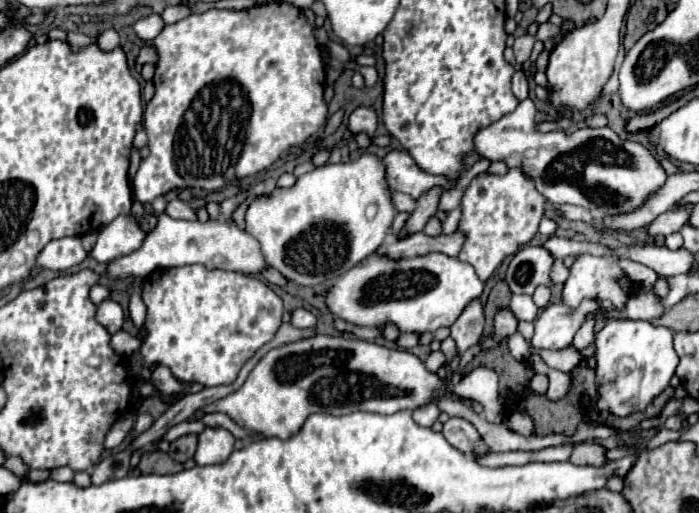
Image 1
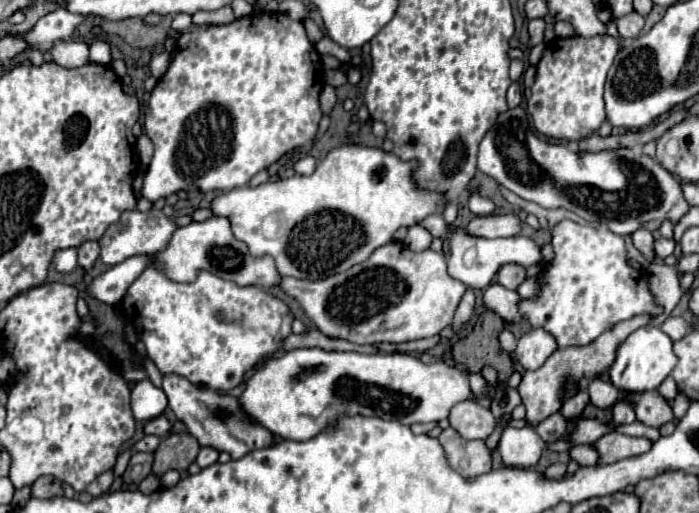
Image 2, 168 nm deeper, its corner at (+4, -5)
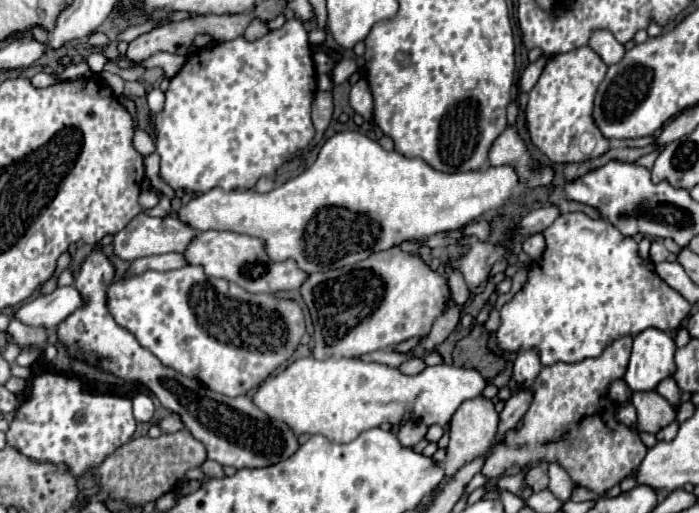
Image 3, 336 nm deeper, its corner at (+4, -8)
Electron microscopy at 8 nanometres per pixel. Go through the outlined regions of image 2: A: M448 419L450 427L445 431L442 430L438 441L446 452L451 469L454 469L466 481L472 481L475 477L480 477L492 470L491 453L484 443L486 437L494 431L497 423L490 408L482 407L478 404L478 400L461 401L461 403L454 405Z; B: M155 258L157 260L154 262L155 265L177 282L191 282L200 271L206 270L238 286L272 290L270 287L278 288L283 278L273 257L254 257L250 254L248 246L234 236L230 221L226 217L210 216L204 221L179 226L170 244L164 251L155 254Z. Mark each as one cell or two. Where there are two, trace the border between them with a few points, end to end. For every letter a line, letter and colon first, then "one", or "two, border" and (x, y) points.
A: two, border (450, 426), (467, 440), (483, 440)
B: one

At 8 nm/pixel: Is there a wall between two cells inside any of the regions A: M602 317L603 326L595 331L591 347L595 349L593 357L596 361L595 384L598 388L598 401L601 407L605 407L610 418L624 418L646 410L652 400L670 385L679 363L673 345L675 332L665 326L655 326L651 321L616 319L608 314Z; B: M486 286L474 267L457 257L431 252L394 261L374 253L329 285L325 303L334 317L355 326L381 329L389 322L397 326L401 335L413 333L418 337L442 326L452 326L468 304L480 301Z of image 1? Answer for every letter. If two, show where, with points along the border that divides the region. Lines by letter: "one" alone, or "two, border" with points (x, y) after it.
A: one
B: one

